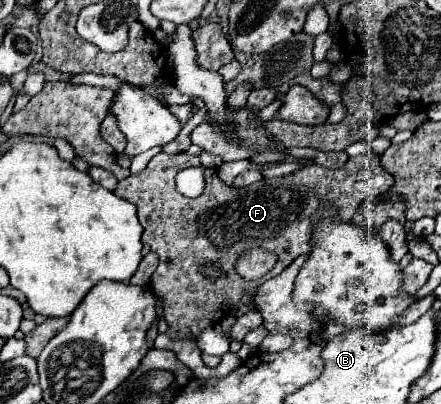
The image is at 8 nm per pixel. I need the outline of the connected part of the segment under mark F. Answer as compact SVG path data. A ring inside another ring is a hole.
M160 152L148 162L148 166L140 174L132 174L130 178L120 180L118 188L116 188L118 196L134 202L134 206L138 208L138 220L144 228L142 242L148 244L150 250L160 256L160 264L158 264L156 272L152 274L150 288L152 288L154 296L164 302L164 320L168 322L168 336L174 340L184 340L184 338L196 340L204 328L218 324L226 316L226 312L230 314L246 292L254 294L258 290L258 286L266 282L264 276L274 278L294 258L298 258L300 254L308 254L310 248L314 248L314 224L320 220L320 214L318 214L320 202L322 202L322 208L326 208L326 206L334 208L332 222L336 224L342 220L350 220L358 212L358 206L362 204L362 200L366 200L368 196L384 194L394 184L394 178L380 166L380 156L366 152L362 156L348 158L348 162L342 168L328 170L320 164L310 164L310 166L304 166L288 176L260 180L246 188L234 188L234 186L228 188L218 178L218 170L204 168L204 182L206 182L204 192L198 198L186 198L174 188L174 176L178 170L184 170L190 166L200 166L200 158L190 156L188 152L174 154L174 156ZM256 246L276 252L278 262L260 280L248 282L240 274L236 274L234 262L240 252L244 252L248 248L256 248ZM206 264L218 264L218 268L222 268L222 276L218 280L210 280L208 276L202 276L200 268Z

